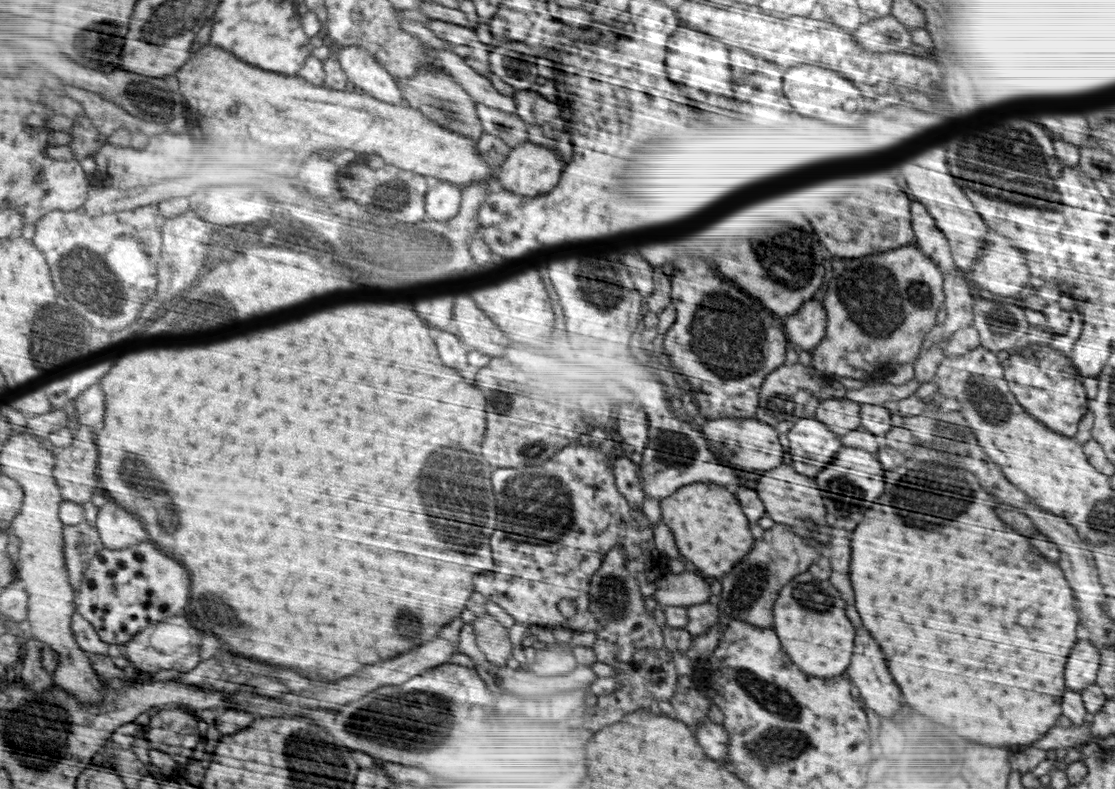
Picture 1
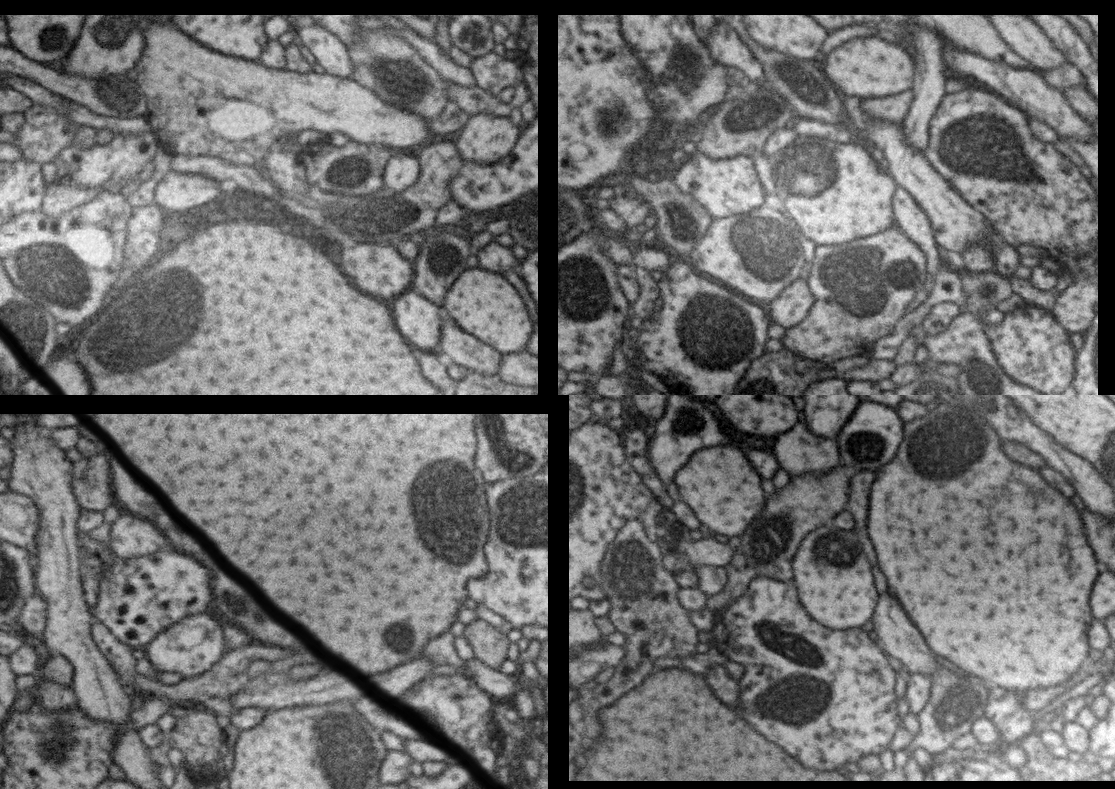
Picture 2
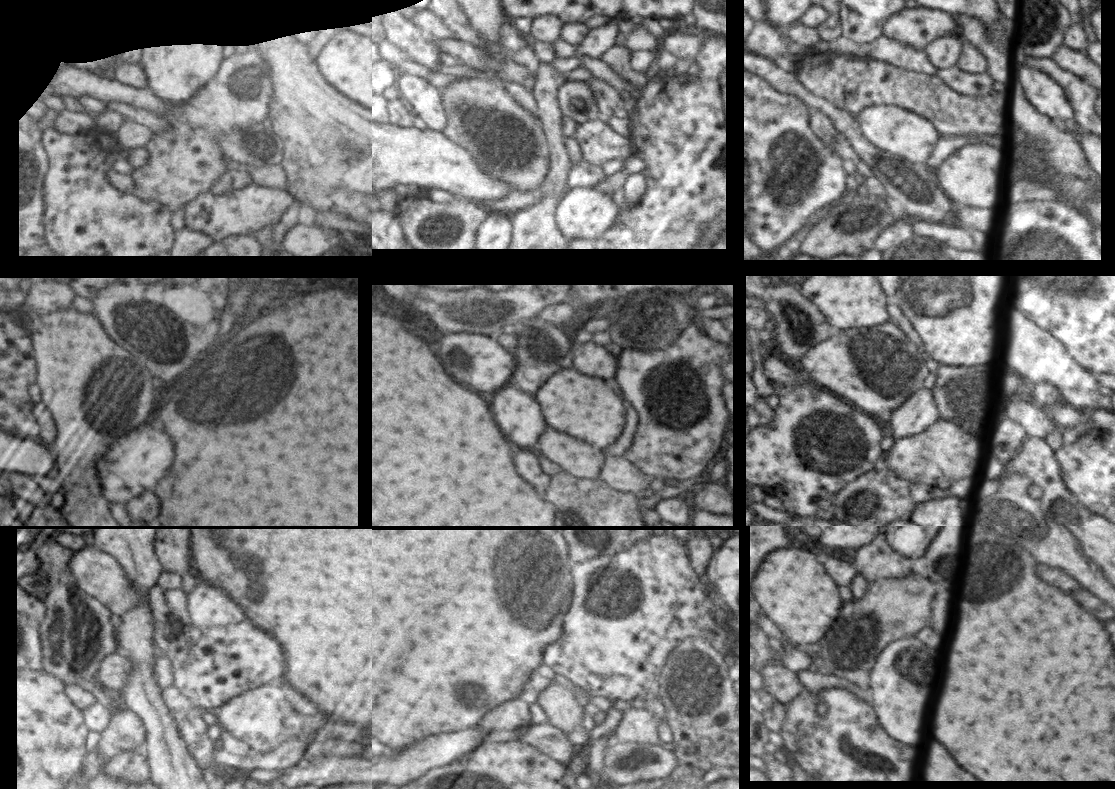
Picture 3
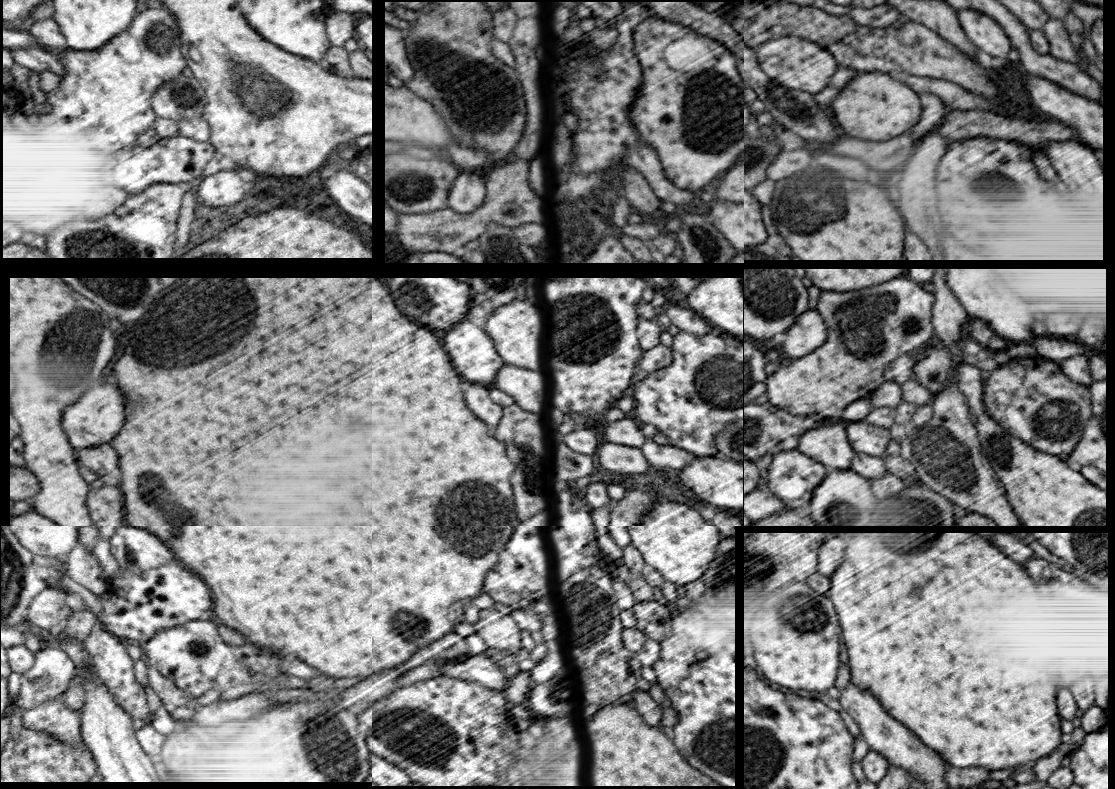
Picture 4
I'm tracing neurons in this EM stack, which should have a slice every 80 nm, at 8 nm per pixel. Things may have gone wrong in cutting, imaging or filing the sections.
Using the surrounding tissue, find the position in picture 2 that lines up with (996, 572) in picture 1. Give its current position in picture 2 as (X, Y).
(1016, 512)

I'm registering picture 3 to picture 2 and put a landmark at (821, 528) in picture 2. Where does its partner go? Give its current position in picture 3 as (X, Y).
(899, 642)

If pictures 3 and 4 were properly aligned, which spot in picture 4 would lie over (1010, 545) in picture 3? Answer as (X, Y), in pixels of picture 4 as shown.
(936, 494)

